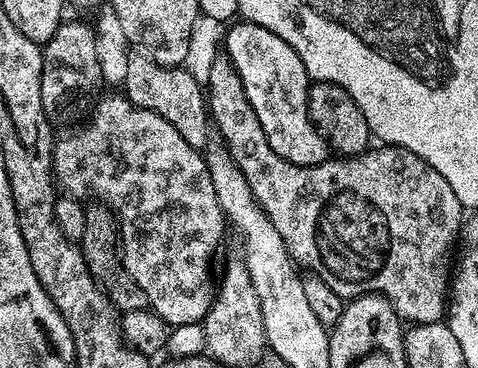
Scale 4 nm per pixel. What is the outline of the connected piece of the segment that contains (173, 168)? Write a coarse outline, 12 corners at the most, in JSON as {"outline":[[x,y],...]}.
{"outline":[[104,96],[54,180],[111,208],[120,261],[199,324],[226,217],[166,118]]}

